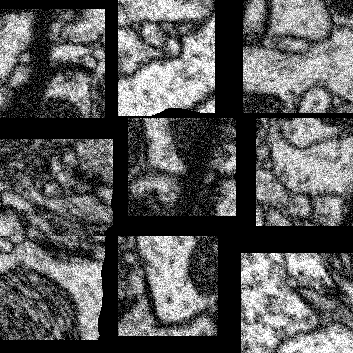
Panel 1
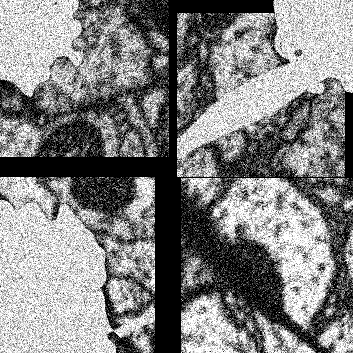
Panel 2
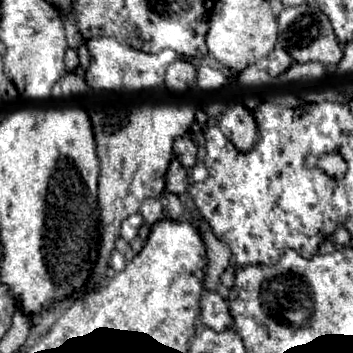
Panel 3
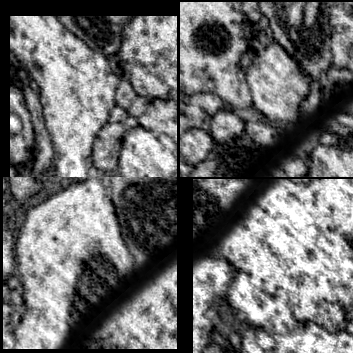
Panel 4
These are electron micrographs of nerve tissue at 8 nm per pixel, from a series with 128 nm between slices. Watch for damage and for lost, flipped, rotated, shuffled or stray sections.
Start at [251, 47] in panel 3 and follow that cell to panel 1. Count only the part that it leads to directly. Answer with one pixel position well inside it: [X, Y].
[299, 12]

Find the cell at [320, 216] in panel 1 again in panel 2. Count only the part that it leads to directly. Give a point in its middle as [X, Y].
[125, 296]

